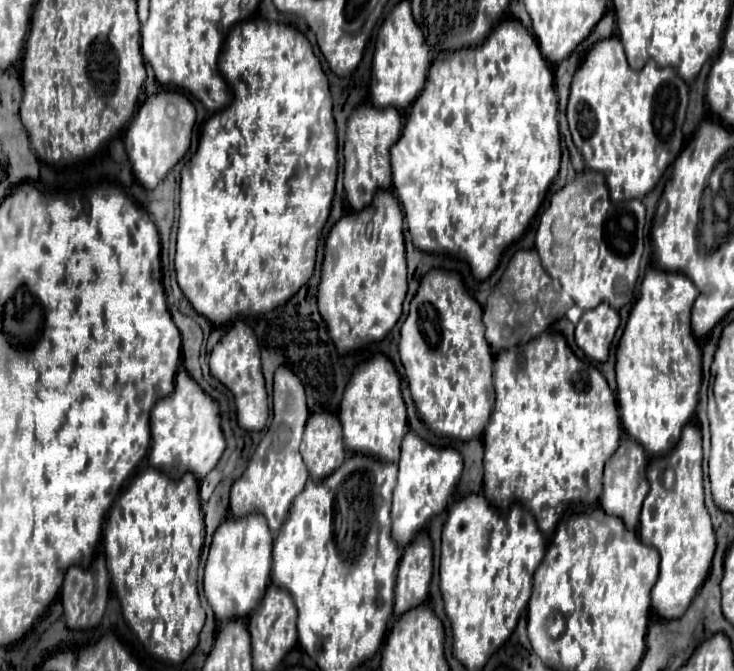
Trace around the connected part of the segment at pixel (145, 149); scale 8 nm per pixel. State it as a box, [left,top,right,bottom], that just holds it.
[126,92,196,188]

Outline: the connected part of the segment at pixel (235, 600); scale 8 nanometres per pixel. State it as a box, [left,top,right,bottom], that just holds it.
[204,510,272,620]

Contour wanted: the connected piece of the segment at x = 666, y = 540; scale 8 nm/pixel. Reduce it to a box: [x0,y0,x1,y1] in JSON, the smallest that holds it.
[638,424,716,620]

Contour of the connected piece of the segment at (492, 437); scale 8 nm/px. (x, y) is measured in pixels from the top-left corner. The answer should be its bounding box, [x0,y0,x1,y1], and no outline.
[484,332,622,536]

